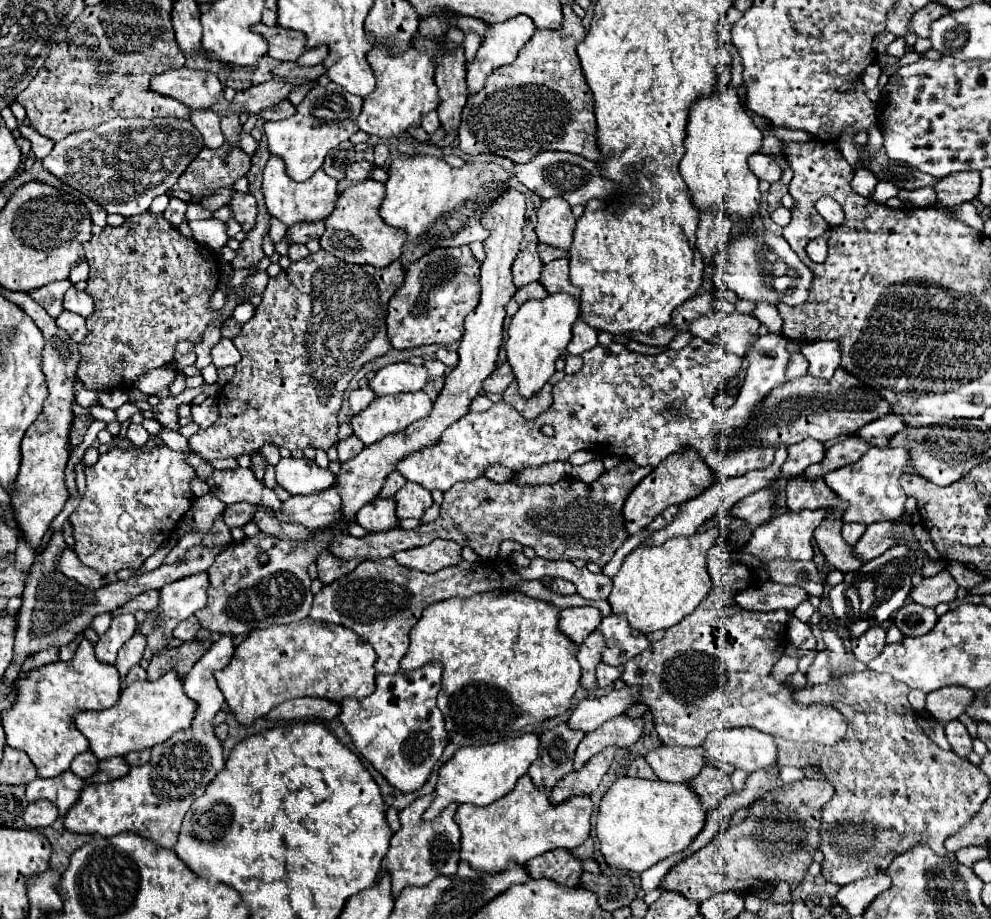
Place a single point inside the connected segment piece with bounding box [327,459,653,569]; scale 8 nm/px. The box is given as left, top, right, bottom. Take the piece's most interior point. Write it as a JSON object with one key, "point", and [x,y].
{"point":[569,520]}

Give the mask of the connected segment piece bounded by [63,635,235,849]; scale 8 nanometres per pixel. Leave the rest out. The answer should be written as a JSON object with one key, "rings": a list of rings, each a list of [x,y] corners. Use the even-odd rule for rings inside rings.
{"rings":[[[221,635],[209,651],[195,663],[195,667],[185,675],[183,689],[187,697],[197,701],[197,717],[187,731],[175,733],[161,745],[153,747],[151,761],[141,767],[131,767],[123,779],[115,779],[109,783],[87,783],[77,799],[77,803],[63,815],[63,823],[71,833],[77,835],[101,835],[115,837],[123,831],[137,833],[159,847],[171,849],[177,843],[181,819],[191,807],[193,801],[203,795],[205,787],[217,777],[217,773],[225,767],[221,741],[215,737],[211,721],[215,713],[223,705],[223,693],[217,687],[213,677],[215,671],[225,669],[235,653],[233,635]]]}

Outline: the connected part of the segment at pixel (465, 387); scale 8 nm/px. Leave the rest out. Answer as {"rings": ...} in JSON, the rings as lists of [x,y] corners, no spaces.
{"rings":[[[511,189],[505,195],[501,195],[491,207],[481,215],[481,223],[489,227],[491,235],[483,241],[485,245],[485,261],[481,263],[481,301],[479,305],[465,317],[465,333],[461,339],[461,345],[457,349],[459,363],[457,367],[447,375],[445,387],[439,393],[433,411],[427,419],[421,419],[419,423],[411,423],[407,431],[401,431],[399,435],[387,435],[387,439],[381,439],[379,443],[373,443],[365,447],[359,455],[355,455],[351,461],[345,461],[341,465],[341,471],[337,475],[337,491],[341,495],[341,515],[339,521],[351,523],[353,517],[365,503],[371,503],[375,499],[385,483],[385,477],[395,469],[395,463],[423,447],[435,445],[441,437],[441,433],[455,423],[459,417],[463,417],[469,411],[469,403],[473,397],[479,395],[483,379],[487,379],[495,367],[497,367],[497,353],[503,339],[503,321],[505,321],[505,305],[515,295],[517,287],[513,283],[511,275],[511,263],[515,261],[515,255],[519,253],[519,245],[523,239],[523,223],[525,223],[525,195]]]}

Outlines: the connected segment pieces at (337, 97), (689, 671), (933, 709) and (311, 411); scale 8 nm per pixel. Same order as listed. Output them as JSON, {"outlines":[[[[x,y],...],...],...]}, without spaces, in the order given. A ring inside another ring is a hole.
{"outlines":[[[[337,83],[315,85],[307,97],[295,107],[295,115],[281,121],[267,121],[265,135],[269,139],[269,153],[283,157],[287,165],[287,175],[295,181],[307,181],[325,161],[327,153],[337,147],[341,141],[347,141],[353,133],[359,131],[355,127],[355,119],[359,117],[363,99],[347,93]]],[[[713,587],[713,591],[707,595],[707,599],[691,613],[687,615],[685,619],[681,619],[681,623],[669,627],[663,635],[663,639],[651,643],[647,647],[647,651],[643,651],[641,655],[629,659],[625,663],[625,671],[621,675],[621,679],[625,681],[625,685],[633,685],[633,687],[643,687],[647,693],[651,693],[651,697],[641,697],[639,701],[649,705],[651,713],[653,713],[653,721],[655,721],[655,729],[661,737],[661,741],[665,745],[679,745],[679,747],[693,747],[693,745],[701,745],[707,735],[713,731],[713,729],[733,729],[733,727],[755,727],[763,733],[769,733],[773,737],[779,737],[779,739],[789,739],[789,741],[797,741],[797,743],[805,743],[805,741],[813,741],[813,743],[823,743],[823,745],[835,745],[839,743],[839,739],[843,739],[843,735],[847,733],[847,719],[845,715],[835,709],[833,705],[825,705],[825,703],[811,703],[811,705],[801,705],[795,697],[793,697],[793,691],[787,689],[785,683],[777,681],[773,675],[771,675],[771,669],[773,665],[783,657],[783,645],[785,645],[785,629],[787,629],[787,619],[789,619],[789,613],[779,609],[779,611],[769,611],[769,613],[761,613],[761,611],[745,611],[741,609],[739,605],[735,605],[735,591],[723,591],[719,587]]],[[[943,687],[927,695],[927,711],[945,725],[947,721],[957,719],[965,713],[967,705],[971,705],[975,691],[967,691],[967,687]]],[[[323,249],[317,251],[317,253],[311,253],[309,257],[305,257],[301,261],[291,263],[277,277],[271,277],[265,293],[261,295],[259,307],[255,307],[253,319],[247,321],[241,327],[239,335],[233,339],[233,343],[239,349],[239,353],[241,353],[243,359],[241,359],[239,367],[235,365],[235,369],[237,369],[235,377],[223,387],[223,391],[221,391],[221,395],[217,399],[219,401],[219,417],[217,417],[217,421],[211,427],[199,429],[199,433],[195,433],[189,439],[191,451],[197,453],[205,461],[213,461],[213,459],[227,459],[227,457],[237,459],[237,457],[241,457],[245,453],[255,453],[265,443],[273,443],[273,445],[279,445],[279,447],[287,447],[291,451],[293,449],[305,449],[305,447],[315,447],[315,449],[327,451],[331,445],[335,445],[337,443],[337,411],[339,411],[339,407],[343,403],[343,393],[347,391],[353,375],[365,363],[369,363],[375,357],[385,355],[391,349],[391,343],[387,339],[387,327],[385,327],[387,303],[389,303],[391,295],[403,285],[403,279],[405,279],[405,271],[403,271],[403,265],[399,261],[393,261],[391,265],[387,265],[383,269],[377,269],[377,267],[371,267],[371,265],[349,265],[349,263],[345,263],[341,259],[335,259],[335,255],[331,255],[331,253],[323,251]]]]}

